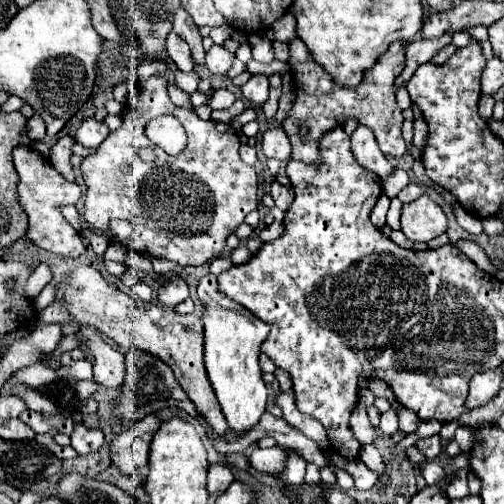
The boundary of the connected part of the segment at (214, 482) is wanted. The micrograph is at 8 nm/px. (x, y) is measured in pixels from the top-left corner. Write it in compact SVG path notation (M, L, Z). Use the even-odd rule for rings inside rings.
M224 463L210 465L210 471L208 471L208 491L210 491L212 497L218 497L220 493L224 493L230 487L232 481L234 481L234 475L232 475L228 465L224 465Z

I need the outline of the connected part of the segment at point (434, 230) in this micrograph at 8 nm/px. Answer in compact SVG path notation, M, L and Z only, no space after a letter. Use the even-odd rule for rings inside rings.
M422 195L420 199L406 203L402 207L402 233L410 241L430 241L446 231L446 215L440 209L440 205L430 199L428 195Z

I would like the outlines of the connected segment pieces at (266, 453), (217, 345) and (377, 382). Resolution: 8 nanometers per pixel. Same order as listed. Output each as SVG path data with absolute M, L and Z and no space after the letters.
M272 447L272 449L254 449L254 453L250 455L250 465L266 475L278 475L284 465L286 465L286 455L280 447Z
M206 273L198 285L198 299L206 307L204 311L204 361L214 393L220 401L222 413L236 433L242 433L258 423L266 411L268 391L260 371L260 345L268 337L270 327L254 317L246 307L234 303L218 289L218 277Z
M370 379L368 381L368 389L376 395L376 397L386 397L388 401L394 401L394 393L388 387L388 383L384 379Z

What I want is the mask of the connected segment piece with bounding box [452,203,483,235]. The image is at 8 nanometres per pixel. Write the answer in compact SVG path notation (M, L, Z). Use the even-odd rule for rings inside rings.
M454 203L452 211L454 211L454 217L456 217L456 221L460 223L460 227L464 227L468 233L480 235L480 233L483 232L483 225L480 223L480 219L474 217L472 213L468 213L460 203Z

